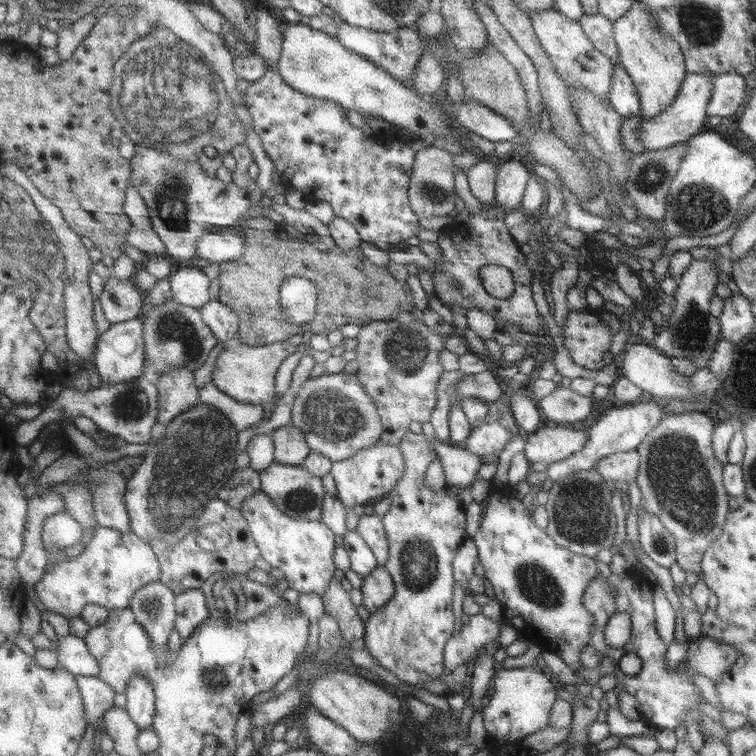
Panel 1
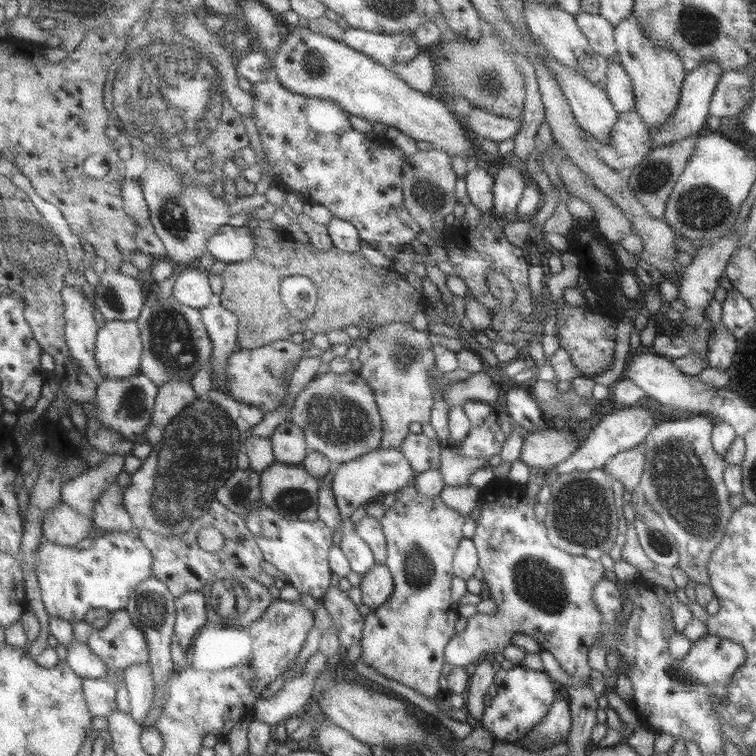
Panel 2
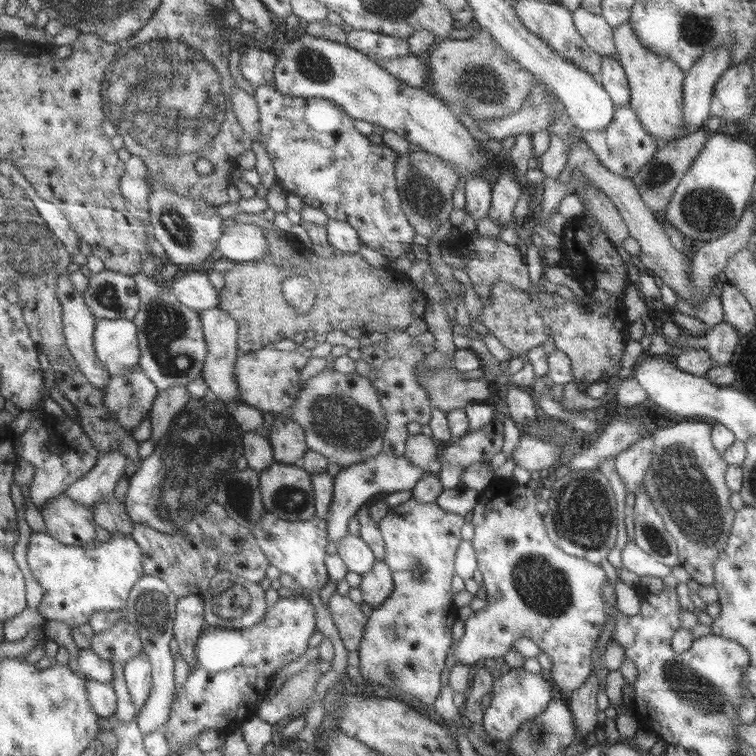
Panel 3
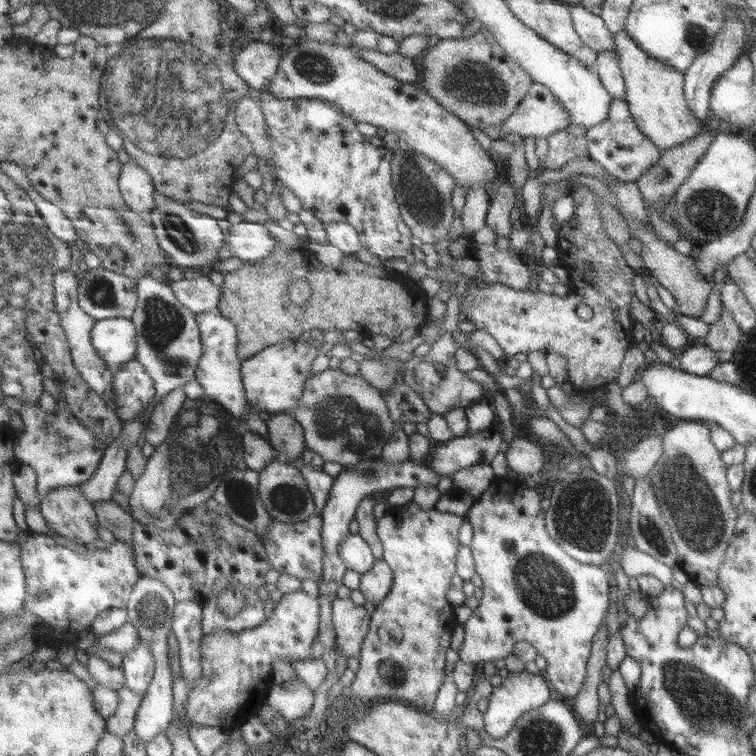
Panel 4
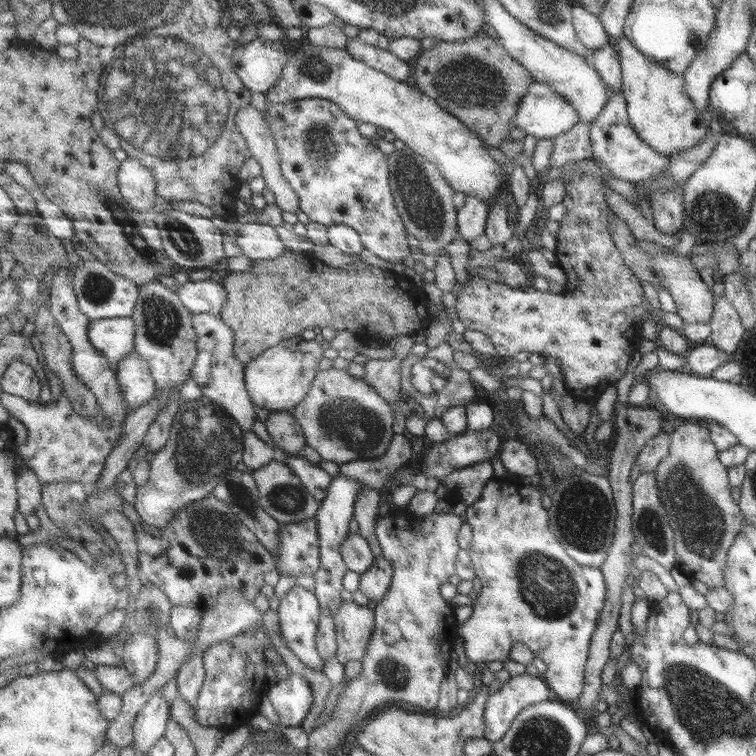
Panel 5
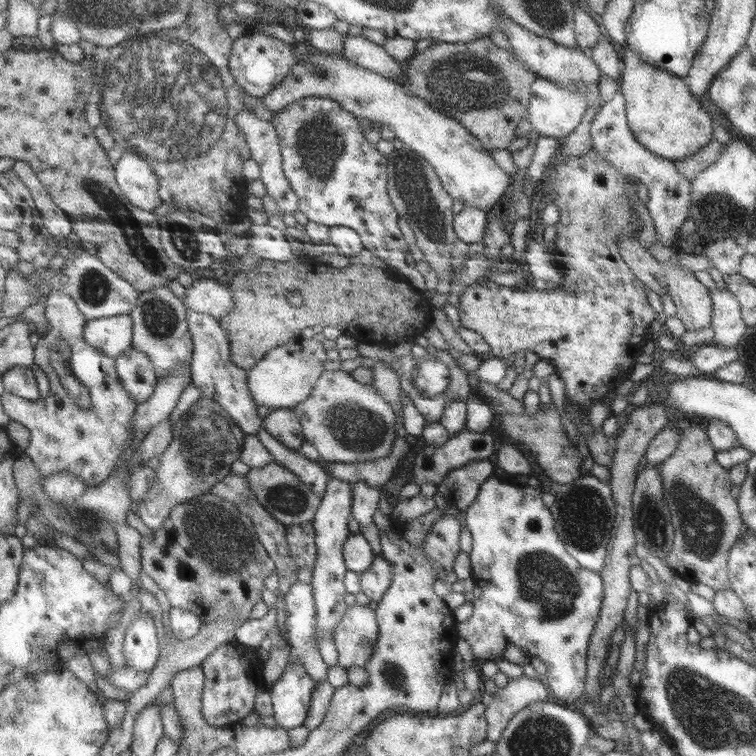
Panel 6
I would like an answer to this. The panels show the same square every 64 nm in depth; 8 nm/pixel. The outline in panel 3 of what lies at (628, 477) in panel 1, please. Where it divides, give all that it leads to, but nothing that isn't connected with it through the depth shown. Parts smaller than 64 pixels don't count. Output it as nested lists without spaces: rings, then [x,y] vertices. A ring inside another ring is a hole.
[[[644,436],[630,448],[619,452],[615,457],[615,472],[624,488],[633,494],[635,488],[642,484],[642,478],[653,457],[653,446],[649,436]]]

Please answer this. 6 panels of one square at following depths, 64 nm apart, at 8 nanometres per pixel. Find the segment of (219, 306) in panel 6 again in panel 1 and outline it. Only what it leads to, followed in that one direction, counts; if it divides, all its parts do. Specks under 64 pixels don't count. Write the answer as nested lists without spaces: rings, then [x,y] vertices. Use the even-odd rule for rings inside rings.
[[[179,267],[170,277],[171,292],[176,302],[200,309],[211,299],[211,279],[198,268]]]

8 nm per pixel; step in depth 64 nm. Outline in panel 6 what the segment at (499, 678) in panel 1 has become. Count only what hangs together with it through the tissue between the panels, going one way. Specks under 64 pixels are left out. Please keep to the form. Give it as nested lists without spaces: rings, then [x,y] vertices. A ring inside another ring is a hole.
[[[525,675],[518,679],[512,678],[507,686],[498,687],[486,712],[489,720],[488,740],[497,743],[515,714],[533,702],[549,700],[549,696],[551,690],[548,684],[543,684],[538,679],[527,678]]]

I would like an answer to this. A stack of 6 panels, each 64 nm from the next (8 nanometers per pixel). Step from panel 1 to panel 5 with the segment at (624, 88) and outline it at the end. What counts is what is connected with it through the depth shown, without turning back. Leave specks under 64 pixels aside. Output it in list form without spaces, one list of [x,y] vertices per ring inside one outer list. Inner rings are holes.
[[[613,42],[603,44],[601,48],[593,51],[591,64],[602,77],[606,86],[611,88],[609,95],[621,91],[622,86],[622,71],[621,63],[619,62],[618,52],[613,47]]]

